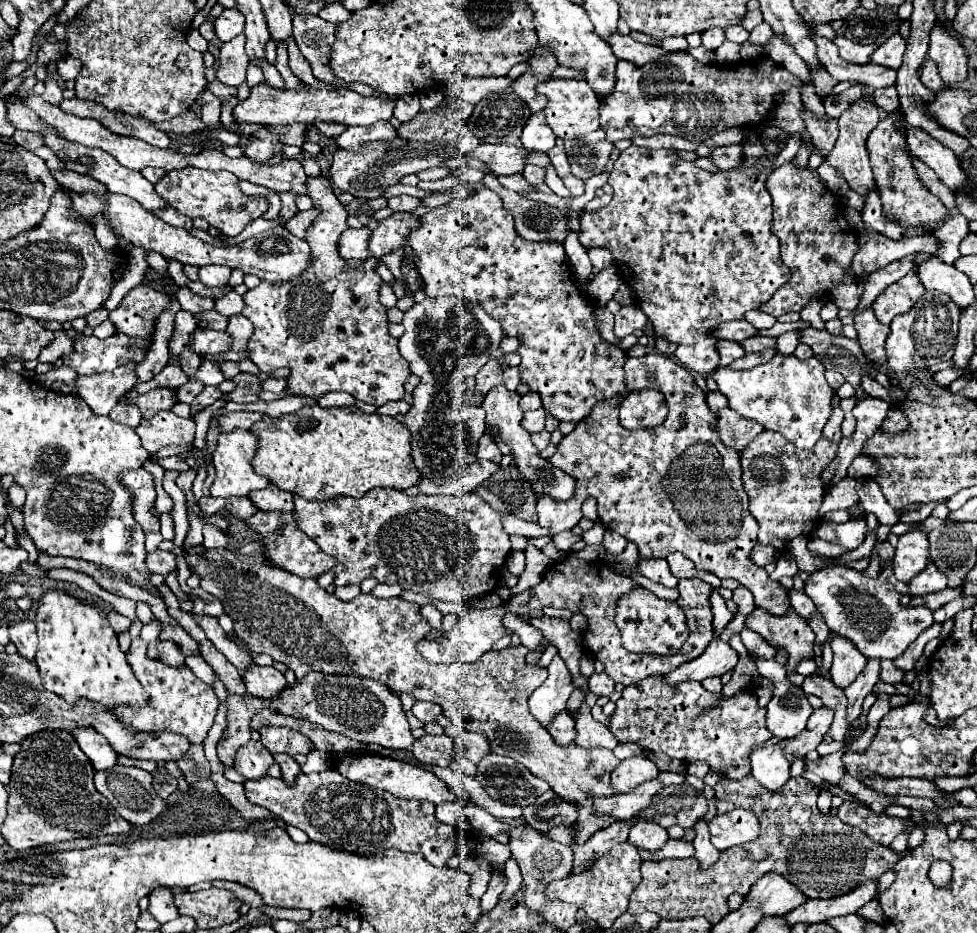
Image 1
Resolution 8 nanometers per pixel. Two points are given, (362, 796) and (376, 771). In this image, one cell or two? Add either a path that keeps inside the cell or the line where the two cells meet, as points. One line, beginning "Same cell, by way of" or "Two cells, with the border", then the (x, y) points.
Two cells, with the border (332, 767), (336, 768), (345, 778), (353, 782), (363, 783), (365, 786), (387, 791), (389, 794), (402, 799), (429, 801), (436, 805)

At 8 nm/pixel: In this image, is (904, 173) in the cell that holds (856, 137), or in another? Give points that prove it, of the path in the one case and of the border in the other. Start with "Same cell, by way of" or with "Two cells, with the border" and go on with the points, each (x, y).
Two cells, with the border (877, 188), (873, 178), (873, 171), (870, 167), (869, 151), (866, 144), (870, 133), (878, 125), (883, 115)

